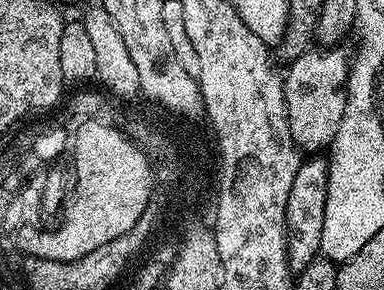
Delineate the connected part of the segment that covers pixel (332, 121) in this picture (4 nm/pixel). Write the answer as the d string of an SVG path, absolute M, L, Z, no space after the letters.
M341 46L329 49L311 49L296 57L285 68L282 84L284 85L284 101L286 102L286 118L290 121L290 132L294 144L303 153L322 153L329 148L336 137L336 129L340 129L340 121L344 118L346 104L346 78L350 75L351 60L342 52Z

